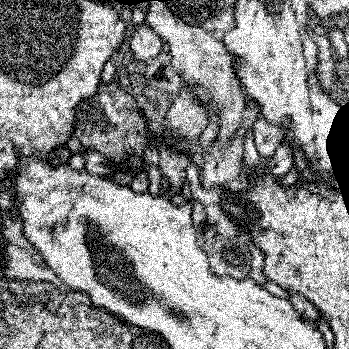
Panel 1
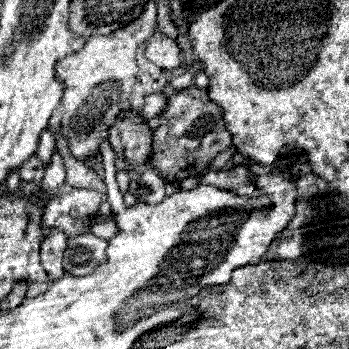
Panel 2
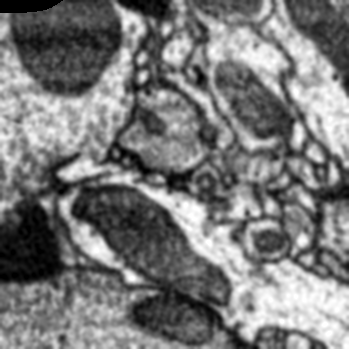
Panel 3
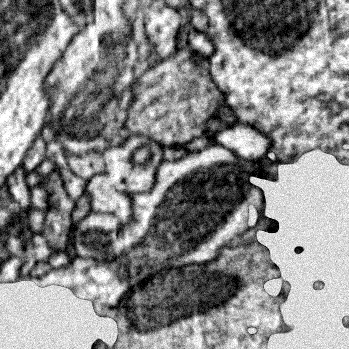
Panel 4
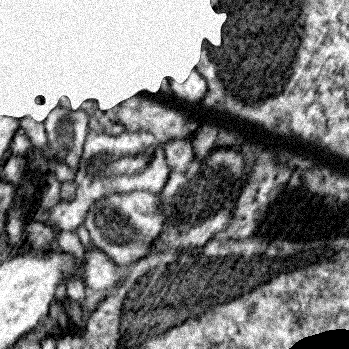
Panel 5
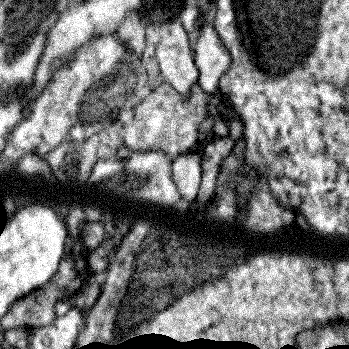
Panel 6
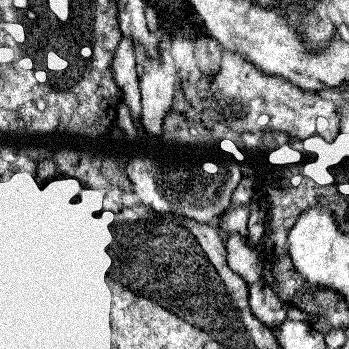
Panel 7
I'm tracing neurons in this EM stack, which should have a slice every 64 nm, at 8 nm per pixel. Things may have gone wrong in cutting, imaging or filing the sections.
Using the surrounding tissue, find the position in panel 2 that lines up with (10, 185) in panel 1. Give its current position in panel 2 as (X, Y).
(310, 165)

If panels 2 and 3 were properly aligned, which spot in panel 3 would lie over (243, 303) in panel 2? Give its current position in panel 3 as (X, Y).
(111, 309)

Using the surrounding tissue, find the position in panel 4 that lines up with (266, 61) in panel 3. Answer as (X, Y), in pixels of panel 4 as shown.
(78, 59)

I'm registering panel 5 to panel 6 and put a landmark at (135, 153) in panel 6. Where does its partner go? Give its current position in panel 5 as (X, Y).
(126, 137)

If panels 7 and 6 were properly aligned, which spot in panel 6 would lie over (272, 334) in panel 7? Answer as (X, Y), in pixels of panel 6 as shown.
(82, 327)

